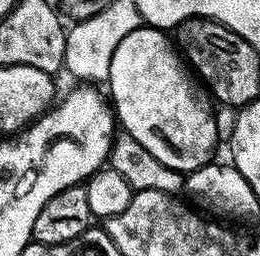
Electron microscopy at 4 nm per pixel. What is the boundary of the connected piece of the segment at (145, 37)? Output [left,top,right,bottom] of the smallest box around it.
[105,26,220,174]

